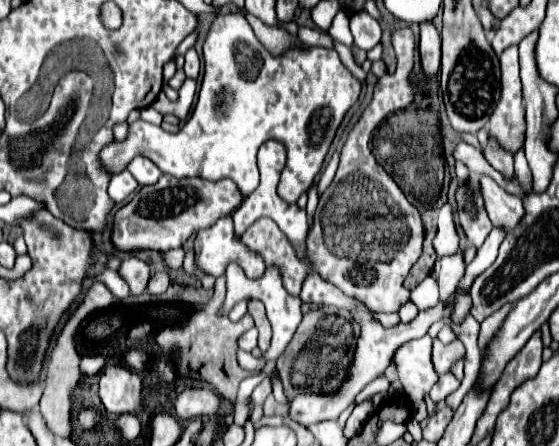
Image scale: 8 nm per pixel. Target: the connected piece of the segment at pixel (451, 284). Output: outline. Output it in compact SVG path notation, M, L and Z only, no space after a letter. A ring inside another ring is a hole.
M458 251L456 255L448 255L440 259L442 269L440 269L440 299L446 301L446 297L450 297L456 291L456 283L460 281L460 277L464 277L466 271L466 263L464 263L464 255L462 251Z

